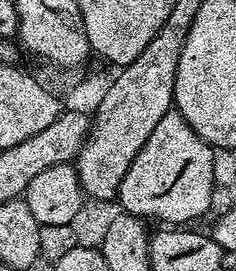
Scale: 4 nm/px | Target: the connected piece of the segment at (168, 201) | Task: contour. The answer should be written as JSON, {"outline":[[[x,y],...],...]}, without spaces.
{"outline":[[[178,111],[167,113],[157,127],[153,127],[149,139],[145,139],[145,147],[137,151],[137,159],[133,159],[129,171],[125,171],[117,198],[118,208],[133,217],[159,221],[155,223],[167,227],[195,223],[191,221],[210,207],[215,193],[215,156],[216,150],[199,138]]]}

